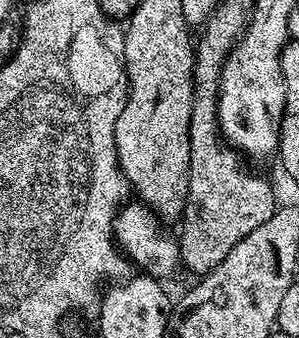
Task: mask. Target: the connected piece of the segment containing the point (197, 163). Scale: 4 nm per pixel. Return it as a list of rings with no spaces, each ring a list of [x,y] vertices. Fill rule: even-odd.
[[[196,95],[191,105],[191,165],[189,166],[189,194],[185,202],[185,210],[181,217],[183,229],[177,235],[180,265],[195,272],[196,277],[206,276],[245,238],[245,234],[253,234],[261,222],[269,222],[277,207],[275,192],[271,184],[263,176],[254,176],[249,169],[243,168],[240,157],[221,139],[217,119],[217,100],[214,95]]]

